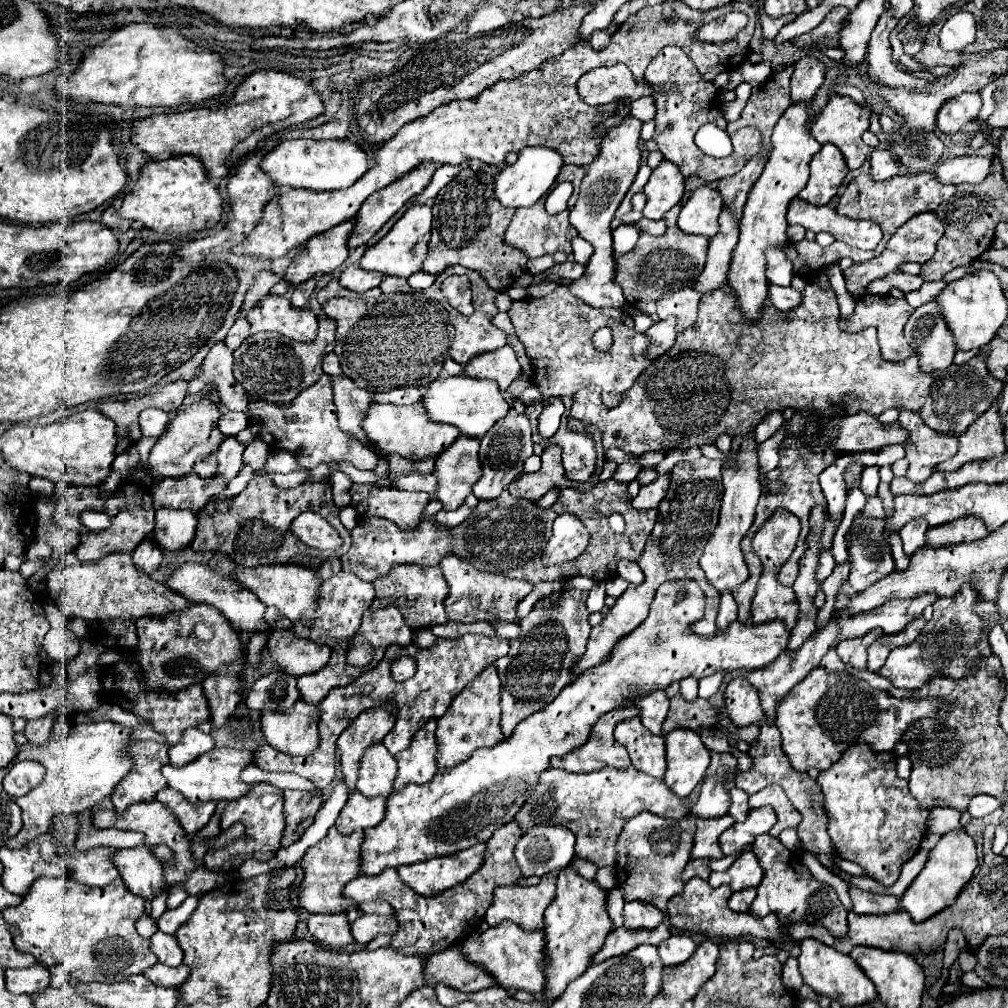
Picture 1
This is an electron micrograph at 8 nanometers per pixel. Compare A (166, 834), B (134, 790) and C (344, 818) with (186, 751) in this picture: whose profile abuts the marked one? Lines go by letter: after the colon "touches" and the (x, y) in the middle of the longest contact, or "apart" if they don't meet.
A: apart
B: touches (168, 755)
C: apart

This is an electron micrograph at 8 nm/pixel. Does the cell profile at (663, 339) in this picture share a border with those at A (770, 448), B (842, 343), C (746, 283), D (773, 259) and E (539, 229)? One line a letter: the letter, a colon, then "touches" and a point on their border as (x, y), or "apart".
A: apart
B: touches (669, 349)
C: apart
D: apart
E: apart

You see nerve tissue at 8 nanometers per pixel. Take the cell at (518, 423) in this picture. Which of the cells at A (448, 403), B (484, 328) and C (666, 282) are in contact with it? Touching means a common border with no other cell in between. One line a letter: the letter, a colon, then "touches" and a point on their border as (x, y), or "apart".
A: touches (496, 422)
B: apart
C: apart

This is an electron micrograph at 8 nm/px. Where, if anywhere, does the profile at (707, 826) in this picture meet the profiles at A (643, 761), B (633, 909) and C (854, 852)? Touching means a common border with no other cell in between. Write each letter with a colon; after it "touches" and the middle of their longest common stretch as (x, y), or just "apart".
A: apart
B: apart
C: apart

